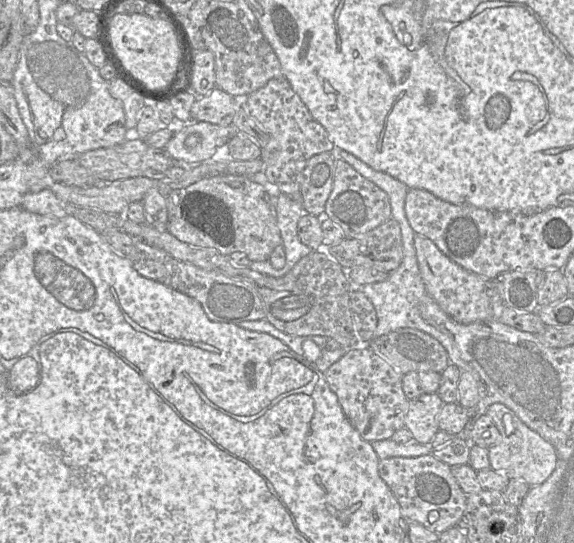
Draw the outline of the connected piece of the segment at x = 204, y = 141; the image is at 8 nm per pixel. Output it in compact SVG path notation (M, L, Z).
M192 120L173 134L164 150L178 162L200 164L203 161L211 159L217 151L224 150L224 146L235 131L236 129L232 125L221 126L209 122Z

